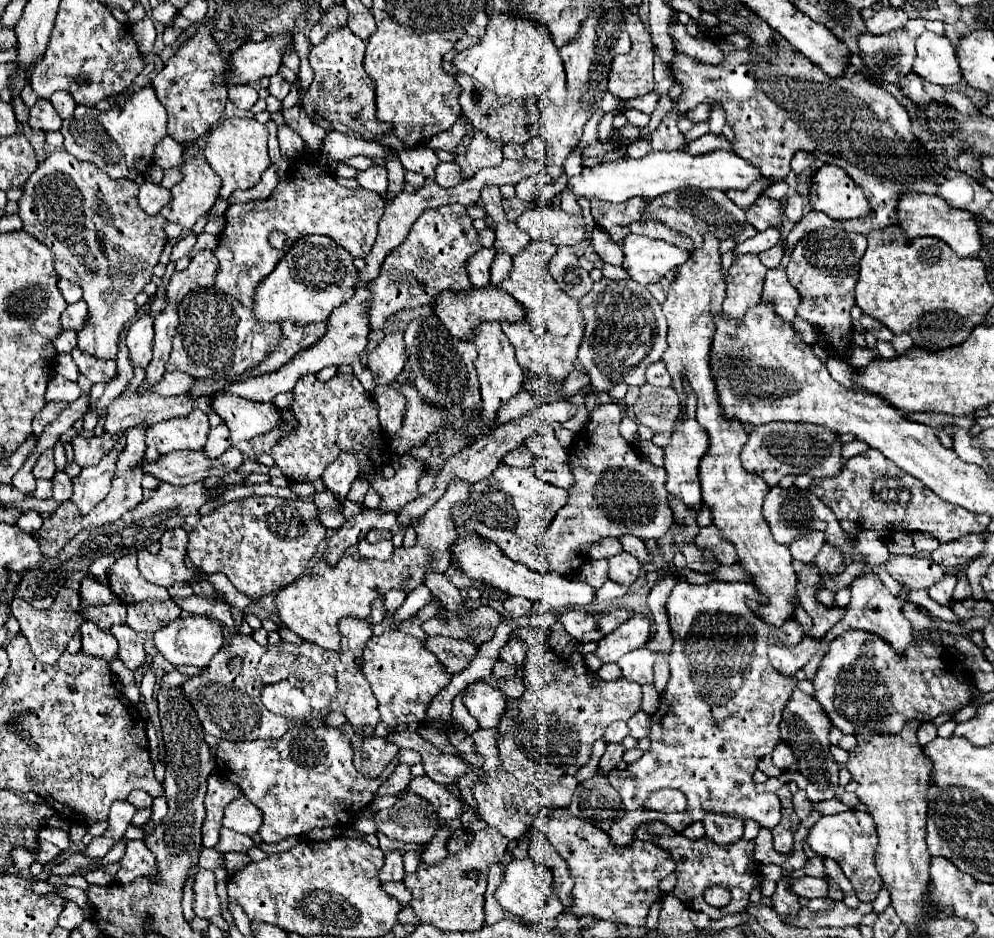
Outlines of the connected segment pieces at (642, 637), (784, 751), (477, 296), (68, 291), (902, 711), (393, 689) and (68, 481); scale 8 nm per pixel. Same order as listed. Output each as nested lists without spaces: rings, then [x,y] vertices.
[[[636,614],[630,620],[626,620],[618,630],[610,632],[606,638],[598,640],[596,656],[606,662],[616,662],[620,656],[642,648],[648,642],[650,636],[650,620],[644,614]]]
[[[778,742],[778,746],[776,746],[774,752],[772,752],[772,762],[774,762],[774,766],[778,766],[780,770],[788,770],[788,768],[796,762],[796,758],[794,758],[792,750],[786,746],[786,742]]]
[[[486,286],[482,290],[472,288],[468,294],[450,294],[450,292],[440,294],[438,302],[434,304],[434,312],[438,314],[442,324],[448,328],[448,332],[452,336],[458,336],[458,340],[462,340],[462,342],[474,340],[476,328],[484,322],[498,322],[498,324],[504,324],[504,322],[526,324],[528,322],[526,310],[514,298],[510,298],[510,294],[506,294],[504,290],[494,288],[494,286]]]
[[[58,280],[58,290],[60,290],[60,294],[64,296],[64,300],[68,302],[68,304],[74,304],[74,302],[78,302],[80,298],[82,298],[82,290],[76,286],[76,284],[72,284],[70,280]]]
[[[848,628],[838,638],[834,638],[814,678],[816,700],[822,704],[832,724],[840,728],[844,734],[854,734],[858,738],[864,736],[864,740],[870,740],[876,734],[896,736],[900,734],[898,730],[902,730],[904,724],[910,720],[932,720],[938,714],[956,712],[964,708],[966,702],[970,700],[972,686],[966,680],[958,678],[954,664],[946,662],[946,648],[942,642],[942,634],[938,630],[928,630],[928,632],[930,632],[928,636],[922,632],[920,634],[912,632],[910,646],[906,648],[904,654],[896,654],[890,642],[866,630]]]
[[[386,630],[380,636],[368,638],[360,656],[360,670],[372,686],[372,692],[378,700],[380,722],[384,726],[424,722],[424,710],[428,702],[442,688],[446,688],[452,678],[436,660],[436,656],[424,648],[422,640],[406,636],[398,630]]]
[[[56,472],[54,476],[54,500],[64,502],[72,496],[72,478],[66,472]]]

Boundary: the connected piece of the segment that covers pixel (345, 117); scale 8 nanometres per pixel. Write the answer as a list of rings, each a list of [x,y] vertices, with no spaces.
[[[340,26],[338,30],[330,30],[326,38],[310,50],[308,58],[316,74],[304,92],[302,108],[314,124],[322,126],[326,132],[338,130],[356,138],[372,138],[390,132],[390,126],[378,126],[378,122],[374,122],[374,80],[368,78],[362,66],[364,40],[358,40],[348,26]]]

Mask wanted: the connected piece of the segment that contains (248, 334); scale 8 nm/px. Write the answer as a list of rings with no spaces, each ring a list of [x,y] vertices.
[[[214,288],[186,294],[178,304],[178,318],[178,332],[172,340],[170,360],[166,362],[168,372],[180,370],[194,378],[240,378],[266,360],[278,342],[282,342],[280,328],[274,326],[272,330],[272,324],[262,326],[250,308]]]

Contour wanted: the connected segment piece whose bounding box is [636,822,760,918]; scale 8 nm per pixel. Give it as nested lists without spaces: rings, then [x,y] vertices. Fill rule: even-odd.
[[[646,822],[646,824],[638,826],[636,838],[648,840],[648,842],[654,842],[654,844],[666,848],[666,850],[672,850],[674,860],[676,860],[676,876],[678,876],[678,882],[676,882],[672,892],[690,910],[704,912],[710,918],[724,918],[724,916],[746,912],[748,896],[756,888],[758,876],[760,876],[758,864],[754,862],[754,840],[740,838],[738,842],[732,842],[728,846],[720,846],[716,842],[710,842],[706,836],[700,840],[688,840],[684,834],[670,830],[670,826],[662,824],[662,822]],[[714,884],[726,886],[730,890],[730,902],[722,908],[714,908],[714,906],[708,906],[708,902],[704,902],[704,890],[714,886]]]

